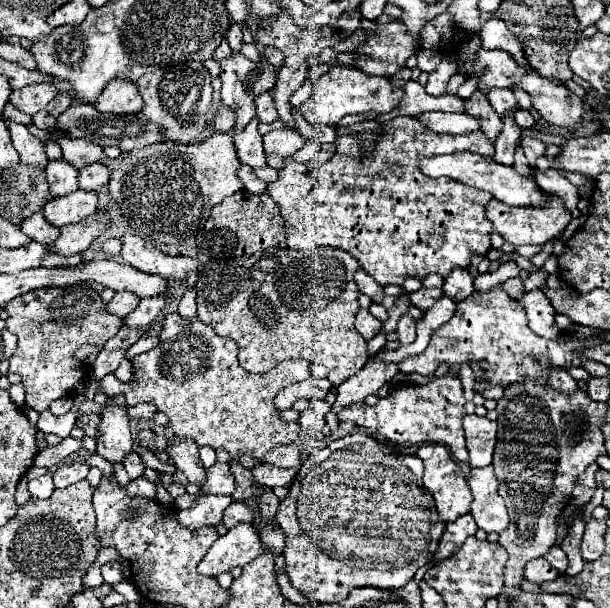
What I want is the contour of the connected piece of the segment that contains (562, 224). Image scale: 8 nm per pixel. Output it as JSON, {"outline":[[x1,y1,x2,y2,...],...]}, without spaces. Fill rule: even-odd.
{"outline":[[548,196,548,198,550,202,546,202,546,206,522,206,522,208,512,208,493,198,486,206,486,214,488,214,488,220,494,224,494,228,506,242,516,244,516,246,522,246,522,244,540,244,542,246,548,240,556,238,572,220,570,212,556,196]]}

